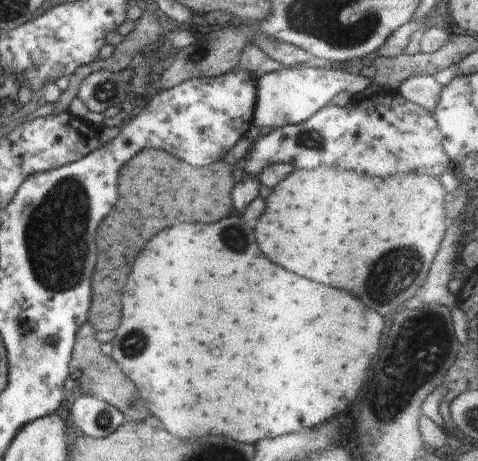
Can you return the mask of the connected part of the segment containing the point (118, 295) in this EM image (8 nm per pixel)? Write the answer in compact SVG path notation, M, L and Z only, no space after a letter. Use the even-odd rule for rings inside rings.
M145 148L138 156L134 155L128 160L119 174L117 204L102 220L95 238L98 251L97 266L91 278L93 299L87 316L87 322L95 331L118 328L122 310L122 292L118 292L118 288L126 288L130 264L144 248L142 244L148 242L160 230L174 226L178 222L218 222L220 218L235 212L231 190L237 182L237 177L236 168L224 159L210 166L193 167L184 162L180 164L180 159L170 156L168 152L164 154L162 150ZM144 210L150 214L146 216Z

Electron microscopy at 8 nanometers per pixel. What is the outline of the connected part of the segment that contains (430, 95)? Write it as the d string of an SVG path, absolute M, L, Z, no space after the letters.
M420 75L404 80L397 90L406 100L420 104L428 112L434 112L442 90L440 86L433 76Z

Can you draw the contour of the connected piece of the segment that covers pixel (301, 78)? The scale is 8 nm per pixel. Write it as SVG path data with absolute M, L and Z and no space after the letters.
M307 64L296 67L282 67L256 78L257 103L253 123L262 128L278 128L308 120L342 90L358 94L370 86L371 79L338 69L309 67Z

